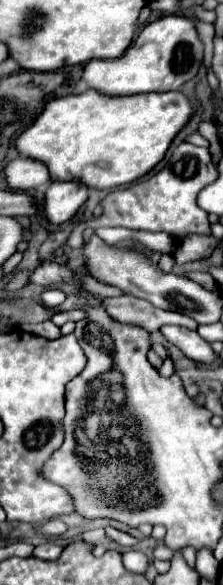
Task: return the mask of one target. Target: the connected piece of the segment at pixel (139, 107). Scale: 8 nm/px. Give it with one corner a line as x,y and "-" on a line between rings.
98,90
54,98
40,114
36,124
16,138
16,148
24,156
44,160
52,172
52,180
76,180
92,188
116,188
130,184
148,174
170,148
176,134
192,118
194,106
182,92
152,92
132,96
106,96

